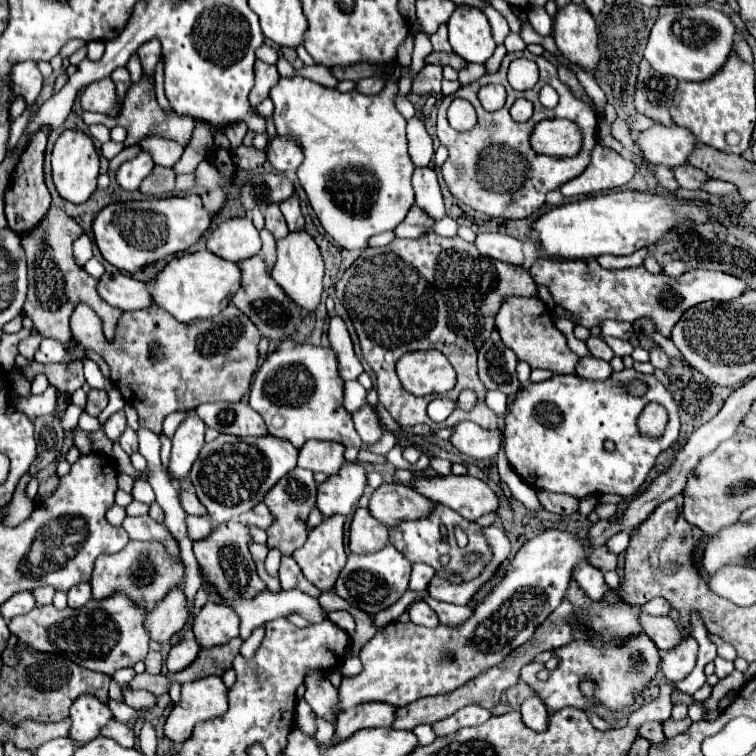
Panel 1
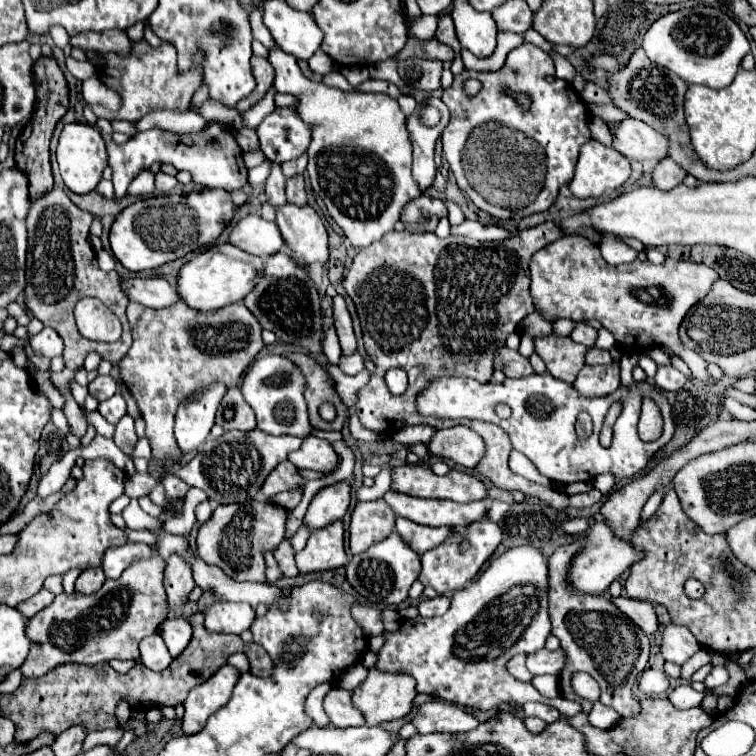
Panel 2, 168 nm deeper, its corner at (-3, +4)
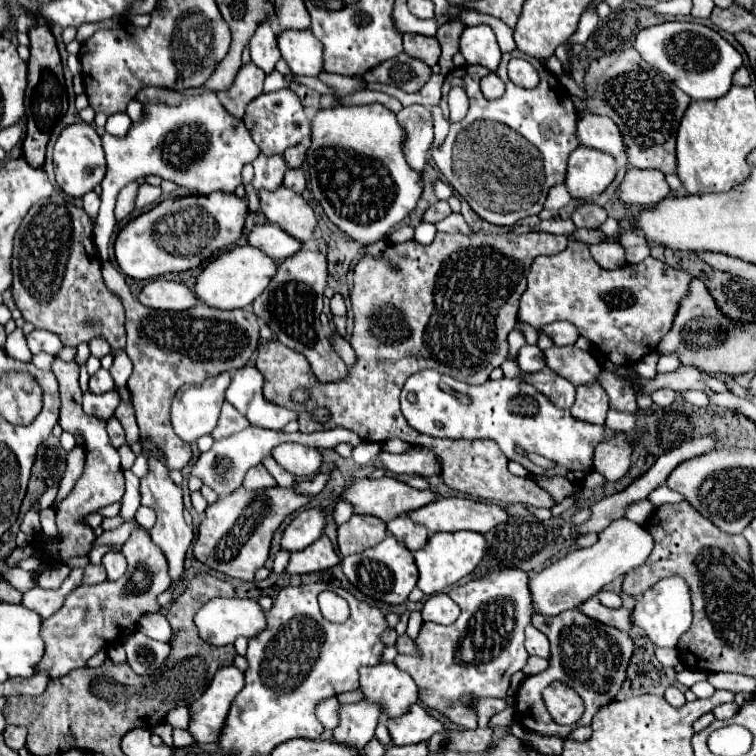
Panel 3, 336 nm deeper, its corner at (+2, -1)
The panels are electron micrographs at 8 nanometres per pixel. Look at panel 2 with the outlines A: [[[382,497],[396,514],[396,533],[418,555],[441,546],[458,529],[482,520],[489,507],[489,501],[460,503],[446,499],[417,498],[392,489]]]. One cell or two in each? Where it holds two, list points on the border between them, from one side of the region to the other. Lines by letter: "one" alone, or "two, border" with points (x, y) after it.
A: two, border (396, 517), (406, 517), (417, 523), (431, 526), (450, 525), (458, 528)

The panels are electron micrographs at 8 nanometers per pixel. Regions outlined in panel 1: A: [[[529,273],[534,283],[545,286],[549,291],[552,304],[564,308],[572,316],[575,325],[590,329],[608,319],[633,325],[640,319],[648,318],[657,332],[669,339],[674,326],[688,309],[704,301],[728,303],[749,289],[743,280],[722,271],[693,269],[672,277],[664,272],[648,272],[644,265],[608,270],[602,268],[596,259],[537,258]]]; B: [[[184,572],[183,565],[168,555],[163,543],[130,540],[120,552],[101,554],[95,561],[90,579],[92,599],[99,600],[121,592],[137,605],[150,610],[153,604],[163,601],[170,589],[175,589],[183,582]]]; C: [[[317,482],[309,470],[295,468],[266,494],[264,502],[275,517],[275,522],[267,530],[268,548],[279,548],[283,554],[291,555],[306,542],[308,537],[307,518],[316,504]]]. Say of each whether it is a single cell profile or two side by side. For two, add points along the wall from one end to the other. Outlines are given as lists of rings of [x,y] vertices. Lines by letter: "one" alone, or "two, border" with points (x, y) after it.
A: one
B: one
C: one

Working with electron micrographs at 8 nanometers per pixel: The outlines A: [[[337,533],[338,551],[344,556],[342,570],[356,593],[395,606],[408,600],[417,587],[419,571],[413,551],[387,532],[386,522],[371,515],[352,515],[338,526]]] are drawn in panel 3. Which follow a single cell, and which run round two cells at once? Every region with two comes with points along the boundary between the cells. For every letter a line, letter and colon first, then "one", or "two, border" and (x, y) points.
A: two, border (388, 533), (375, 545), (344, 557)

